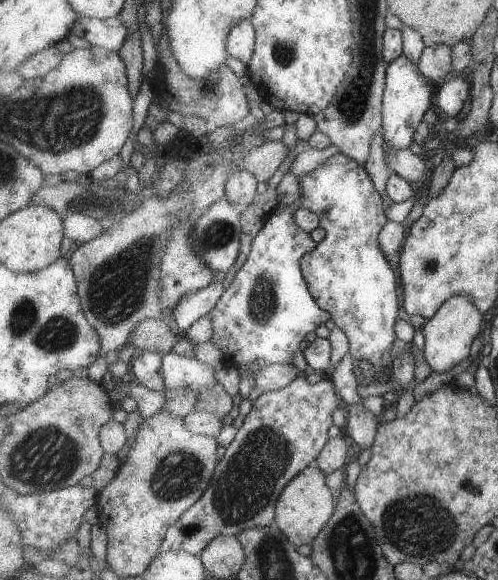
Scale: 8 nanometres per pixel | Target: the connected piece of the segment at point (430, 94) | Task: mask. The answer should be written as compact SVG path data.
M404 53L387 67L385 95L383 99L383 135L392 151L408 149L414 143L416 127L422 123L424 113L435 105L437 87L422 74L419 65L410 61Z

